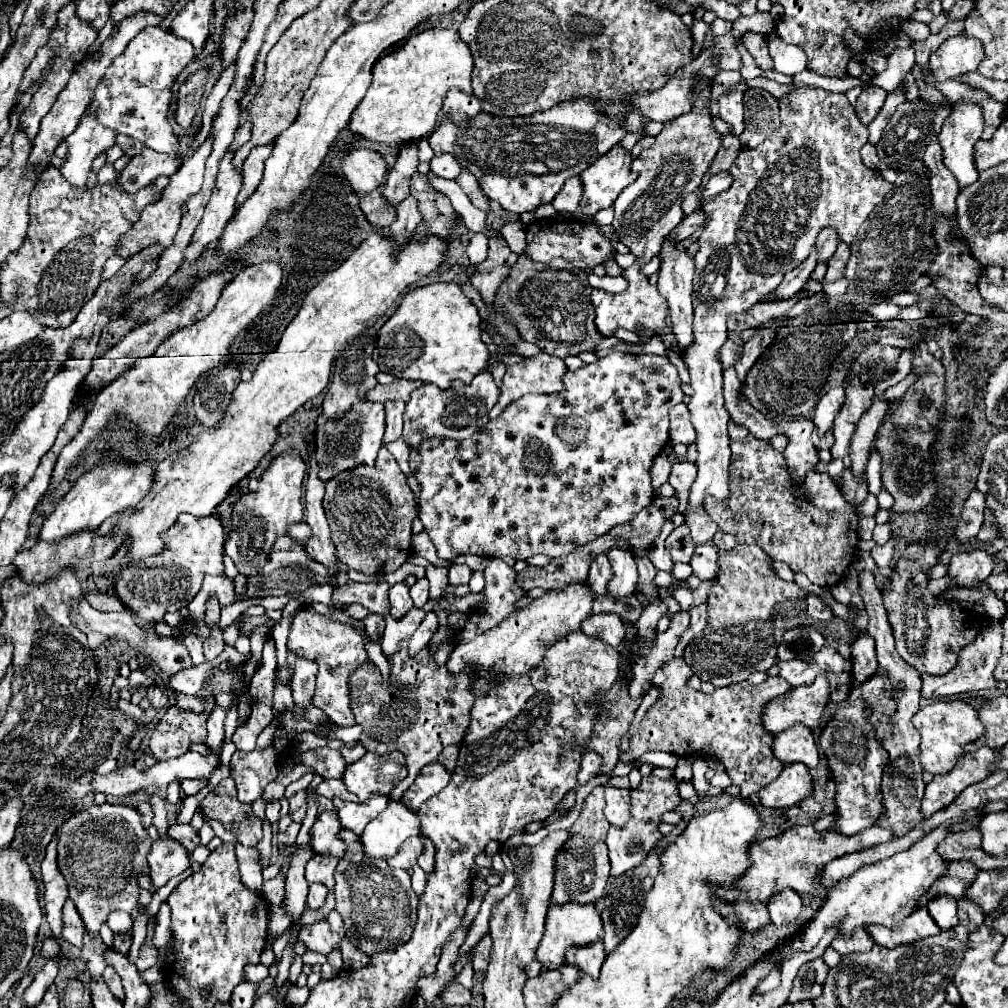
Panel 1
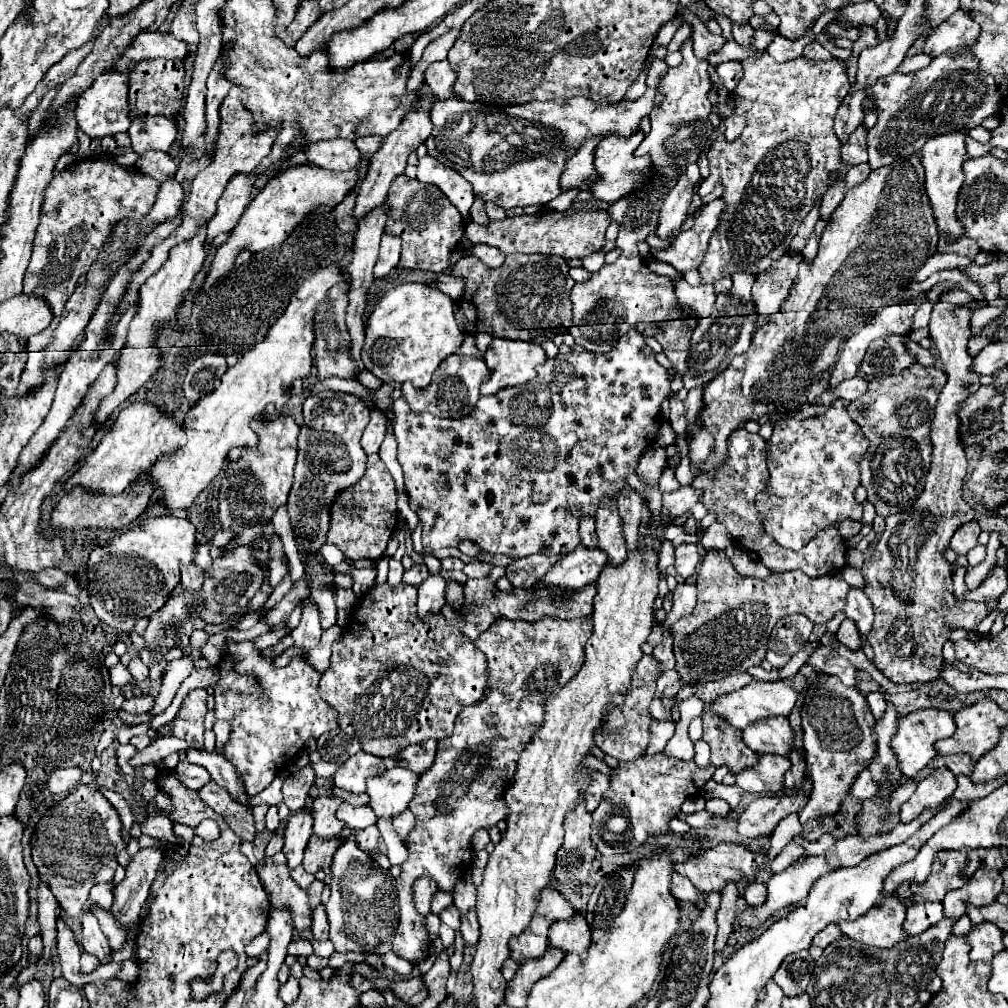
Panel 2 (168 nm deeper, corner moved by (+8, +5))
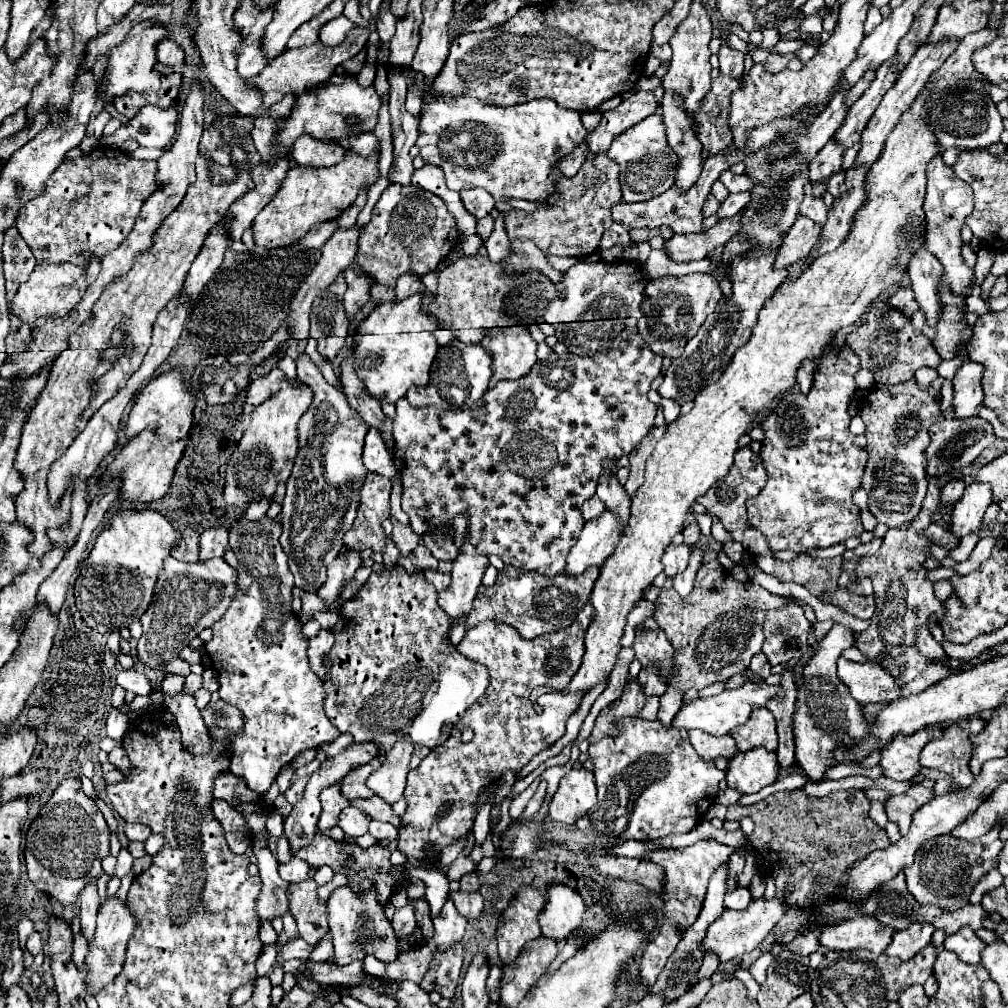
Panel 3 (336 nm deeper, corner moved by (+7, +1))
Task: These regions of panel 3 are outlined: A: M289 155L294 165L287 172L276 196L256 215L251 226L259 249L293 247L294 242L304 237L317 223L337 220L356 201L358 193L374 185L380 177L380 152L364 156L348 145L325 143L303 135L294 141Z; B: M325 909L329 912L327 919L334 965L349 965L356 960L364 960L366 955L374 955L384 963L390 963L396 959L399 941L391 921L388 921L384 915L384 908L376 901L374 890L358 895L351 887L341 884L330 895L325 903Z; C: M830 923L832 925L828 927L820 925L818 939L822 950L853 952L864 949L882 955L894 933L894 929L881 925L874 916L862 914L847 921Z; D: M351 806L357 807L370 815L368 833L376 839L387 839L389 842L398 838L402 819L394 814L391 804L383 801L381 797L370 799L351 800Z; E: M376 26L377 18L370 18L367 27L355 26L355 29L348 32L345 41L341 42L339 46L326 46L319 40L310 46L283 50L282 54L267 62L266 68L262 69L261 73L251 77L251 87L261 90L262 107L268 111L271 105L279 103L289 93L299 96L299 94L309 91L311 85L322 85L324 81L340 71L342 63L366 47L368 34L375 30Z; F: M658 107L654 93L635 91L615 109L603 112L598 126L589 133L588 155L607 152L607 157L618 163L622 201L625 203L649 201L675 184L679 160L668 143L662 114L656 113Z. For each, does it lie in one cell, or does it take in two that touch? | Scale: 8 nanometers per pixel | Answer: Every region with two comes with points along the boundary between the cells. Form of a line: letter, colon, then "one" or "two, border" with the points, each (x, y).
A: two, border (346, 145), (344, 156), (328, 167), (294, 165)
B: one
C: one
D: two, border (371, 819), (387, 821), (398, 830)
E: one
F: two, border (655, 113), (649, 114), (620, 132), (611, 141), (607, 151)

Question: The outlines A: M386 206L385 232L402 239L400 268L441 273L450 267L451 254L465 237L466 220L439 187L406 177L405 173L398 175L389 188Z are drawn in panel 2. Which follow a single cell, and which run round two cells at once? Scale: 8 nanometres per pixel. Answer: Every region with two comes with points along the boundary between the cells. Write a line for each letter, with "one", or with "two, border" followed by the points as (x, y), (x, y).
A: one

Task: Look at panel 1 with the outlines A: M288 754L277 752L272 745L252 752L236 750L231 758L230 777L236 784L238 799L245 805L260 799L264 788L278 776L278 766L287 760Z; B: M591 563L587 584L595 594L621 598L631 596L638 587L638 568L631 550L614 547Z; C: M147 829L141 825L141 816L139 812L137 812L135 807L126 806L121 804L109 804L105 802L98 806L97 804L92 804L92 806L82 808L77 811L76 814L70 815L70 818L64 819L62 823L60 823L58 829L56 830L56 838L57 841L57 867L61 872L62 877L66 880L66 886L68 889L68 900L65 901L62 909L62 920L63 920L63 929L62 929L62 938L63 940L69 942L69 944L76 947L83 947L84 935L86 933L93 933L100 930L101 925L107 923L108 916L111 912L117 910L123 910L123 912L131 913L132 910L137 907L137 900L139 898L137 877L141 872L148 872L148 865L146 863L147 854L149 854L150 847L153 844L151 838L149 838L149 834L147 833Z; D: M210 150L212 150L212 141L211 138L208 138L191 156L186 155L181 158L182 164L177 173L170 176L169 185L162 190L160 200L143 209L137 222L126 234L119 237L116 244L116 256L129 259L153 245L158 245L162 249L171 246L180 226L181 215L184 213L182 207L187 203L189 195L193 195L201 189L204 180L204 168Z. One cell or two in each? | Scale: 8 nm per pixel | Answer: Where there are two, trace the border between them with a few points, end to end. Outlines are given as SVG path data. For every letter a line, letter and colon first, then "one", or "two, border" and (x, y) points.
A: one
B: two, border (606, 553), (613, 572), (611, 579), (607, 583), (607, 590), (605, 592), (607, 594)
C: two, border (68, 899), (74, 905), (86, 932)
D: one

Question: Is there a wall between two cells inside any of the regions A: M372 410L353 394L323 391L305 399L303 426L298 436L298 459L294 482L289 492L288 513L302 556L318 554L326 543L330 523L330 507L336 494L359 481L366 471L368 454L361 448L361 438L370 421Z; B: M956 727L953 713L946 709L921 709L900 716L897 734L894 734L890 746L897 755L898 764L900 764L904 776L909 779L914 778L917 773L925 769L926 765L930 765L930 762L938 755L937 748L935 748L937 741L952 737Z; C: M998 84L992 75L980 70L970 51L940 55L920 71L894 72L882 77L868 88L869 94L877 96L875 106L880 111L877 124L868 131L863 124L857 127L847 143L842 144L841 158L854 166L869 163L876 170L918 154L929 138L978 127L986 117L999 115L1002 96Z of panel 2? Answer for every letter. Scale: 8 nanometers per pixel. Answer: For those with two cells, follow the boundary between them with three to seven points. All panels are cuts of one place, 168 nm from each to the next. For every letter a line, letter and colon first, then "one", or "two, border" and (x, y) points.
A: one
B: one
C: two, border (868, 131), (866, 134), (868, 162)

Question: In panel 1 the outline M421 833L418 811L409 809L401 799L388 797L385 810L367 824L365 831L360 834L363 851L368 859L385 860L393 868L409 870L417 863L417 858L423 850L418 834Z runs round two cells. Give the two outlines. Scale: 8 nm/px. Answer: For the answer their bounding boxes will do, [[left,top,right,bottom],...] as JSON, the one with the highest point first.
[[360,796,420,860],[386,835,423,870]]

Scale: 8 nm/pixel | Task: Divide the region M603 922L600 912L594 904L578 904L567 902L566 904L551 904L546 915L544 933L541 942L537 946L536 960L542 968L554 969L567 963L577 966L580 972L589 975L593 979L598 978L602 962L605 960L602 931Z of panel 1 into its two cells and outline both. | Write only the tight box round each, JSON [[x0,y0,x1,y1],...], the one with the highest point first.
[[536,902,603,969],[565,939,606,979]]

